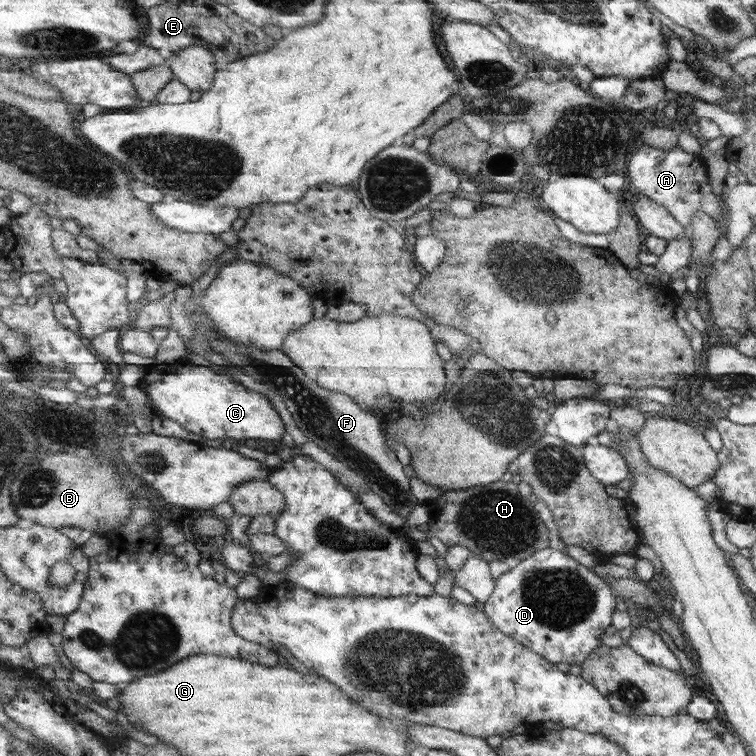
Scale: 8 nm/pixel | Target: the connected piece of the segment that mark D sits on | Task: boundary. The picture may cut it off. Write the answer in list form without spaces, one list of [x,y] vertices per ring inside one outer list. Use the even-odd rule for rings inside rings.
[[[547,548],[499,576],[494,593],[484,605],[489,618],[499,630],[537,651],[549,659],[549,662],[581,666],[589,655],[602,645],[603,633],[612,625],[612,616],[617,606],[615,596],[610,584],[603,577],[597,576],[591,567],[579,564],[577,560],[567,556],[565,550]]]

